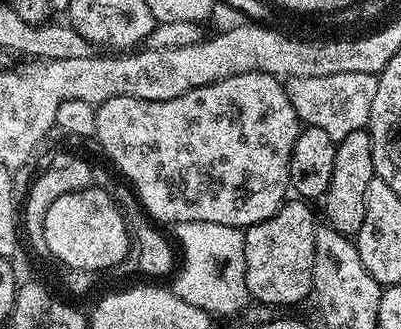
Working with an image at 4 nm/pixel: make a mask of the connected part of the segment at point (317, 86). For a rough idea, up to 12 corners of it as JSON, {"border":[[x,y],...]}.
{"border":[[377,75],[290,78],[304,126],[336,143],[367,127]]}

